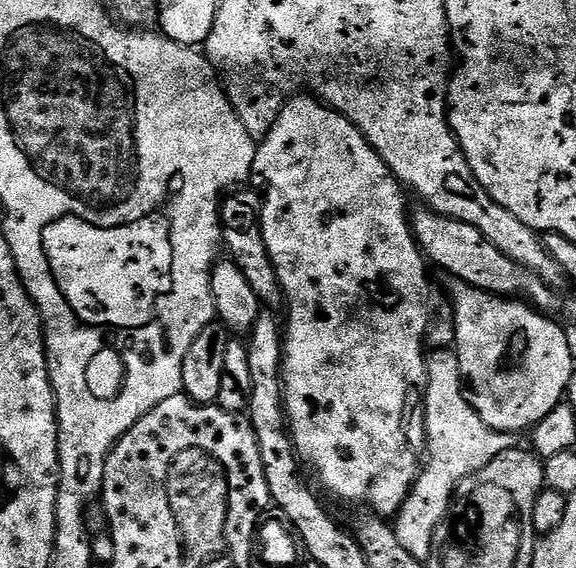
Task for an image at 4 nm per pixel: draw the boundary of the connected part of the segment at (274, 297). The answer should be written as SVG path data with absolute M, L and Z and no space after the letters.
M235 190L222 197L219 205L219 225L223 231L223 244L225 245L226 255L234 264L239 267L241 274L253 286L253 294L257 294L260 305L267 310L282 309L285 304L285 293L281 282L277 278L277 270L273 266L273 258L269 258L269 246L265 246L263 237L263 197L258 191L243 192L247 190Z

